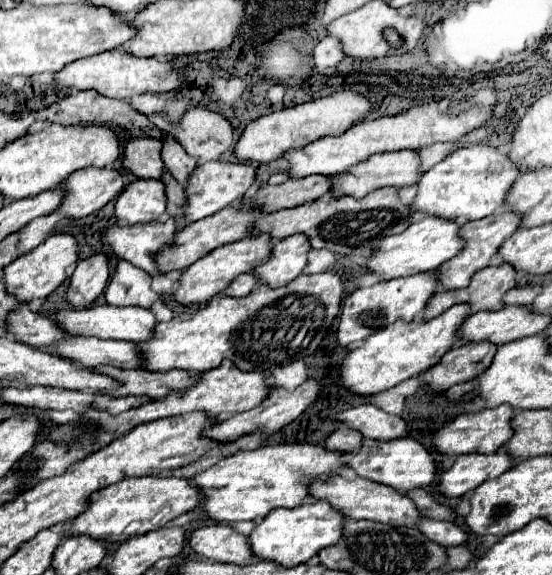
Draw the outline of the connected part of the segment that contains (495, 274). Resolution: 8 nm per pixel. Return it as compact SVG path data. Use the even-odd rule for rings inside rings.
M510 263L486 267L478 271L478 275L474 275L468 287L436 293L426 305L422 319L434 319L456 303L470 303L472 313L504 307L502 297L518 285L518 275L518 269L514 269Z

